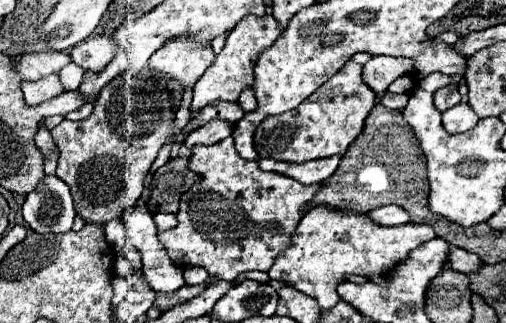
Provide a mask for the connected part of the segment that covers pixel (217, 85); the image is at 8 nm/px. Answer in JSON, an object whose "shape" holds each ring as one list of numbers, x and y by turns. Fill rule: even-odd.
{"shape":[[247,16,243,18,233,32,227,36,225,46,221,50,219,56,215,56,215,62,205,70,205,74,197,80,195,88,193,88,193,108,191,112,199,112,203,106,211,104,213,100,229,100,229,102,237,102,239,94,245,88,253,88,253,66,261,54,261,50,267,50,269,46,273,46,273,42,279,38,279,28,277,28,277,20,273,20,271,16,263,16,263,18,253,18]]}

